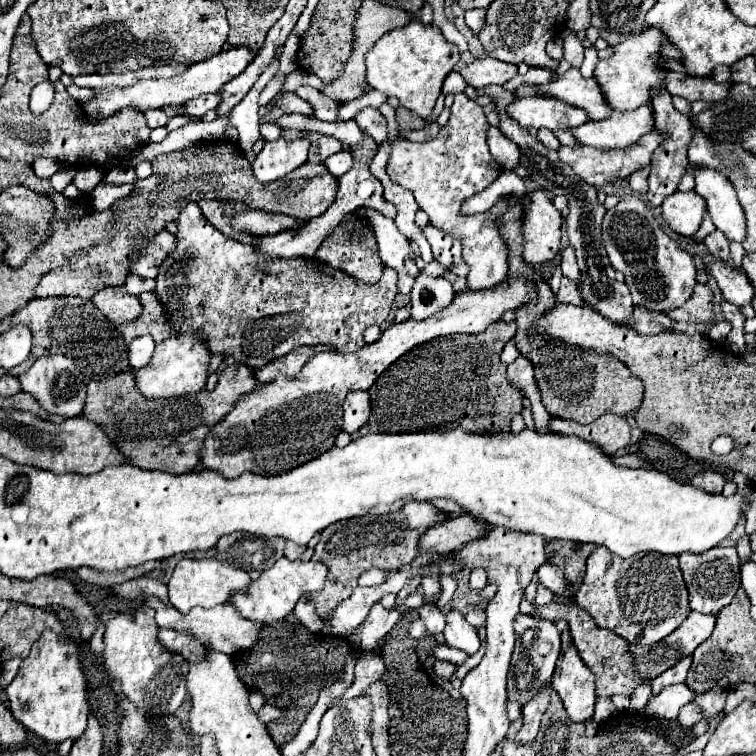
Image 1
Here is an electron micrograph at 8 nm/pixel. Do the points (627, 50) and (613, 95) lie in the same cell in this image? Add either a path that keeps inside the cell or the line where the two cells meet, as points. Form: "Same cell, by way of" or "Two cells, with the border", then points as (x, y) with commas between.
Same cell, by way of (624, 73)

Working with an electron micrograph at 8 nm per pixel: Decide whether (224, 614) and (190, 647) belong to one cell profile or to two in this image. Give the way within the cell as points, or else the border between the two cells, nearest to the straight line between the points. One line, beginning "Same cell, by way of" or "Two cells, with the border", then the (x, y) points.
Two cells, with the border (159, 628), (175, 629), (176, 631), (189, 631), (192, 635), (194, 635), (194, 637), (197, 637), (205, 645), (205, 648), (207, 648)

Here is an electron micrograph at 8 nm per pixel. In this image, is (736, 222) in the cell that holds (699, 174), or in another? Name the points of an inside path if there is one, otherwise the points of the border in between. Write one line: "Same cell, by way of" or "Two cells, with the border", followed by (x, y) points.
Same cell, by way of (730, 210)

